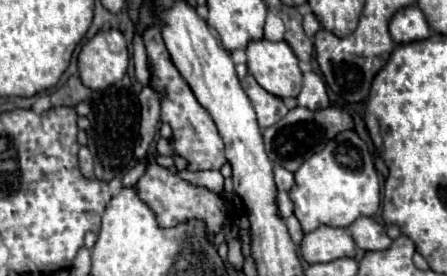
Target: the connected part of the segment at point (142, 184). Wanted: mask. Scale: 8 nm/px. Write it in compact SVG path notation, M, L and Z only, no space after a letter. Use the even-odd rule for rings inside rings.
M150 160L146 174L136 182L136 190L140 190L140 198L144 198L144 202L148 202L152 210L156 210L160 226L176 226L178 222L184 222L188 218L200 218L206 222L208 234L214 236L220 232L222 224L228 220L228 206L222 196L210 192L208 188L188 184L186 180L158 166L154 160Z

